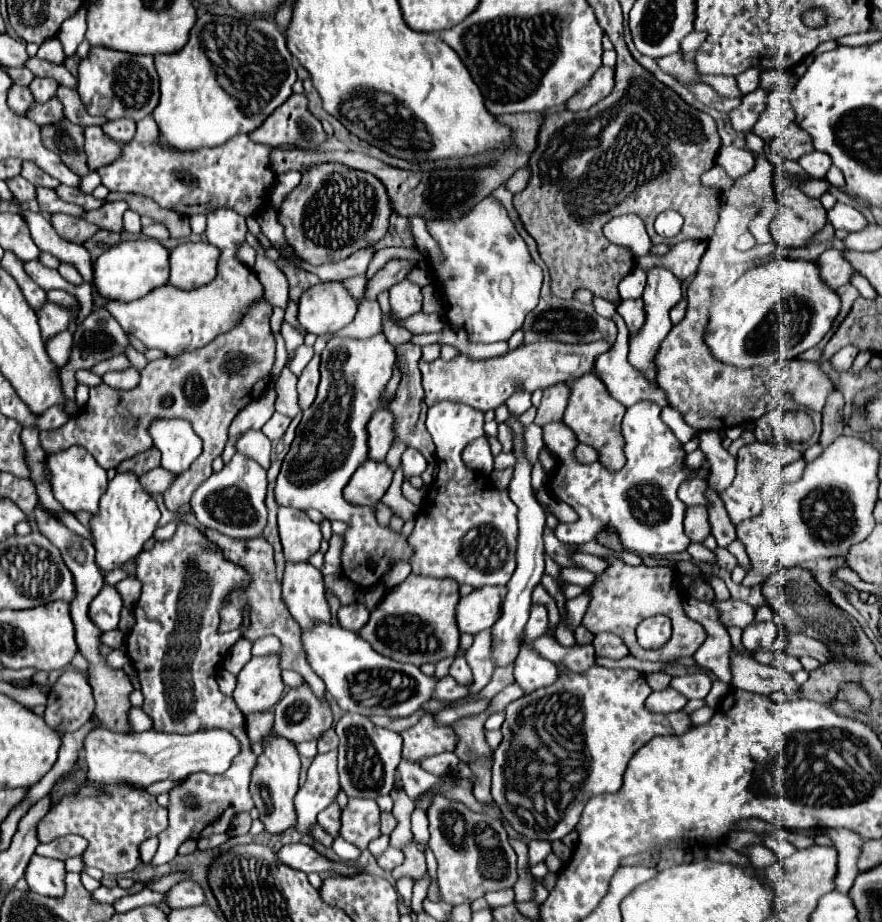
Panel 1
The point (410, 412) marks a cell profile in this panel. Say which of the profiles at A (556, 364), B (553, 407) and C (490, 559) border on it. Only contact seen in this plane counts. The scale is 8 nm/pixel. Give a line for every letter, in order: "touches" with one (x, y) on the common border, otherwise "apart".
A: touches (422, 383)
B: apart
C: touches (428, 432)

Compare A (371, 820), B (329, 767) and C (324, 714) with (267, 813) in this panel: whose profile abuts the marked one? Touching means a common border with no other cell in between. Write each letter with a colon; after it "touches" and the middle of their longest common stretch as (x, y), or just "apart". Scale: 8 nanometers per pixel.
A: apart
B: touches (294, 808)
C: touches (286, 738)

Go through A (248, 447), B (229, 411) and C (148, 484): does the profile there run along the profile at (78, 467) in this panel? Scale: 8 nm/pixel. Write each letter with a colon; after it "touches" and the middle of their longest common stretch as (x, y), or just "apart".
A: apart
B: touches (85, 449)
C: apart

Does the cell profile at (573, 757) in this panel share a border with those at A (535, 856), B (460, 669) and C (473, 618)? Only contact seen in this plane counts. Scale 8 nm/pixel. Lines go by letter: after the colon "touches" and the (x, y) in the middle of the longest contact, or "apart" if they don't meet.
A: touches (539, 839)
B: apart
C: apart

